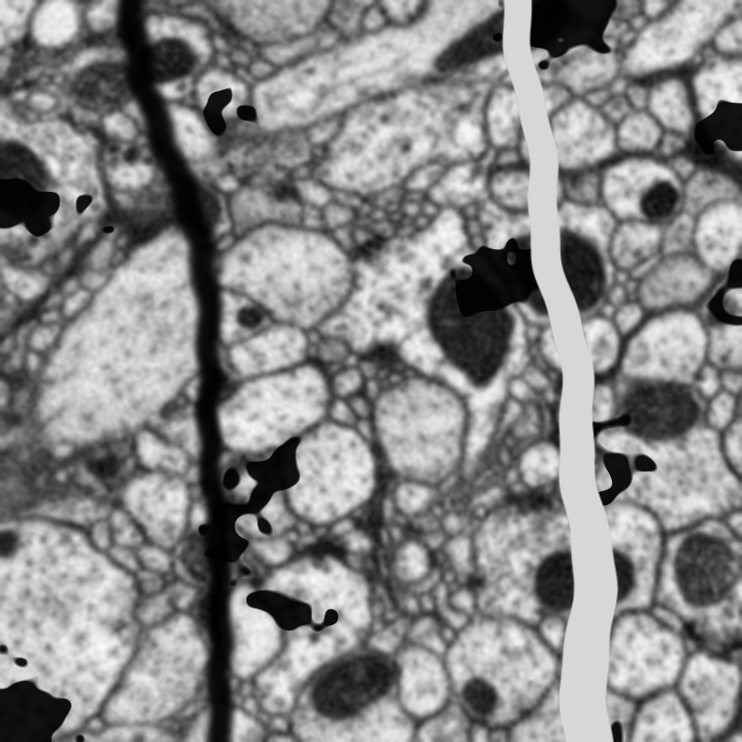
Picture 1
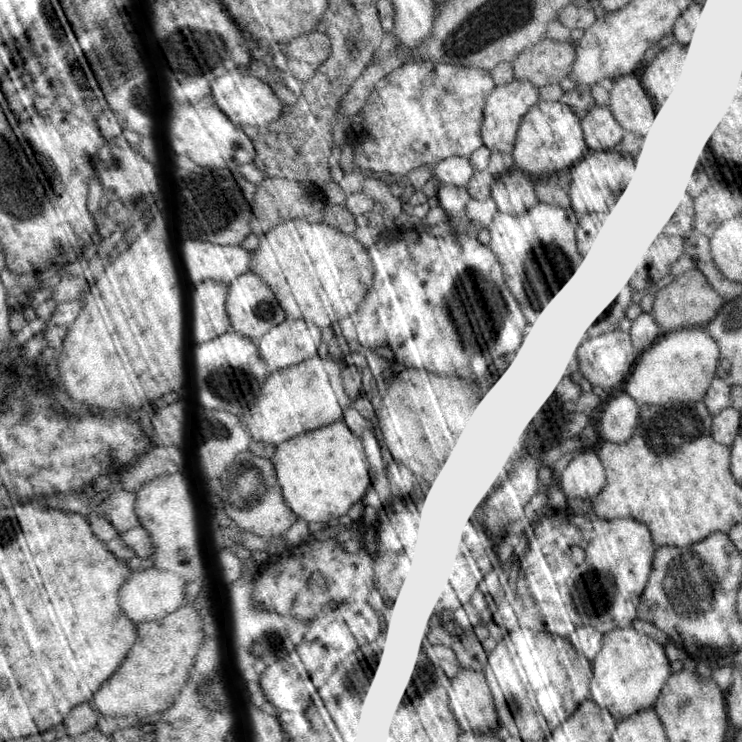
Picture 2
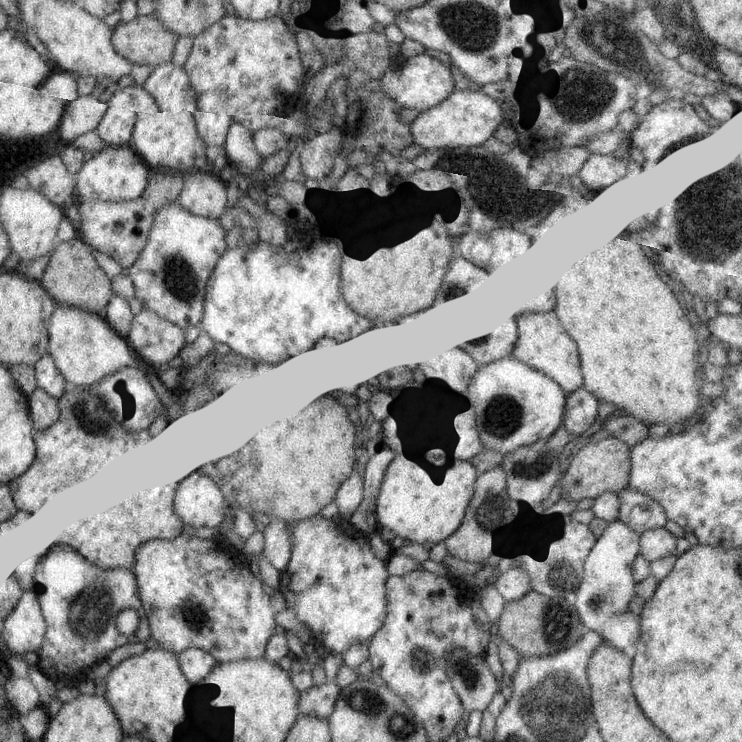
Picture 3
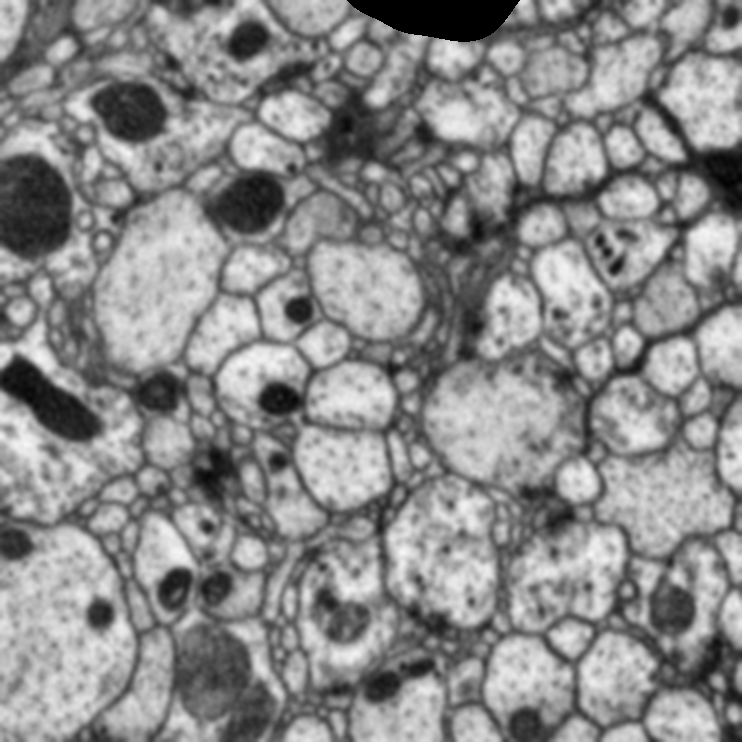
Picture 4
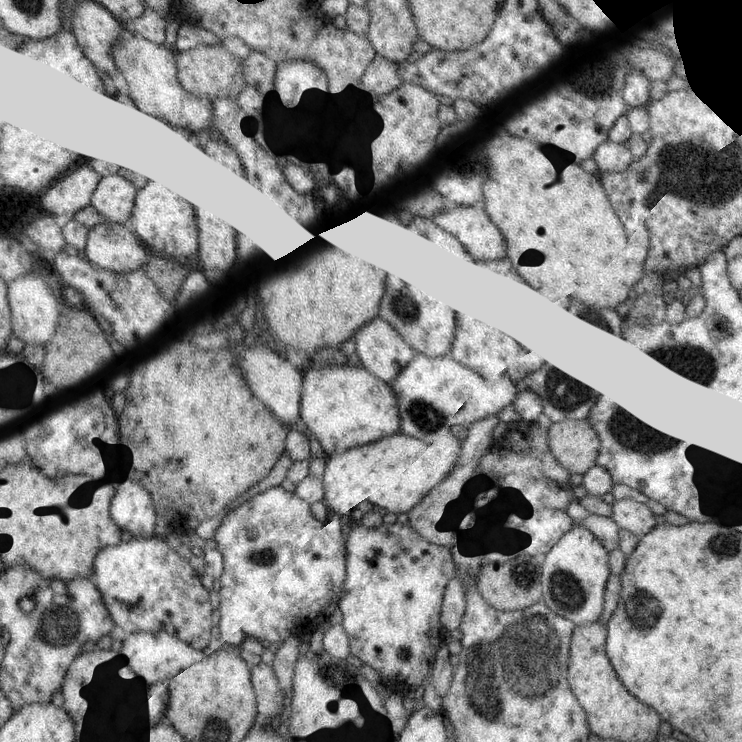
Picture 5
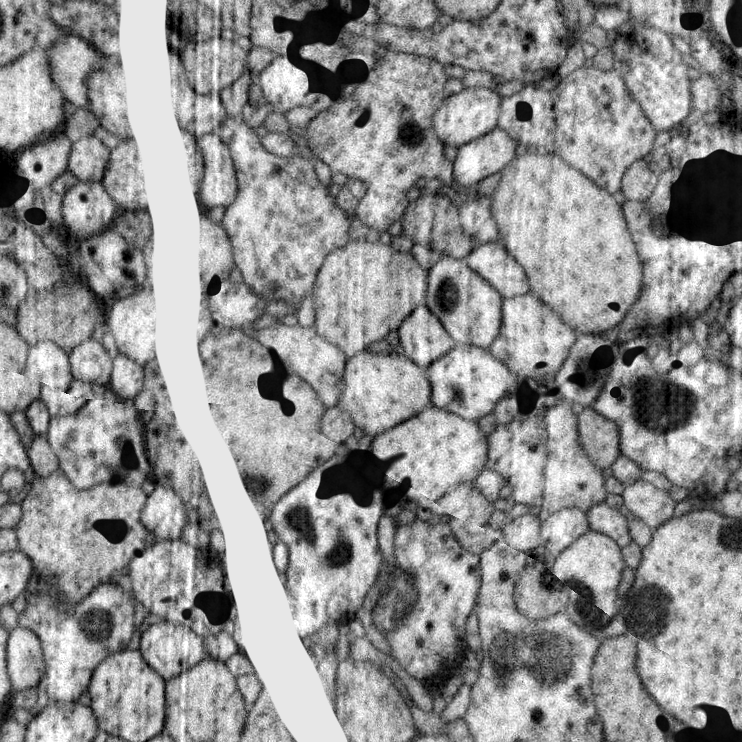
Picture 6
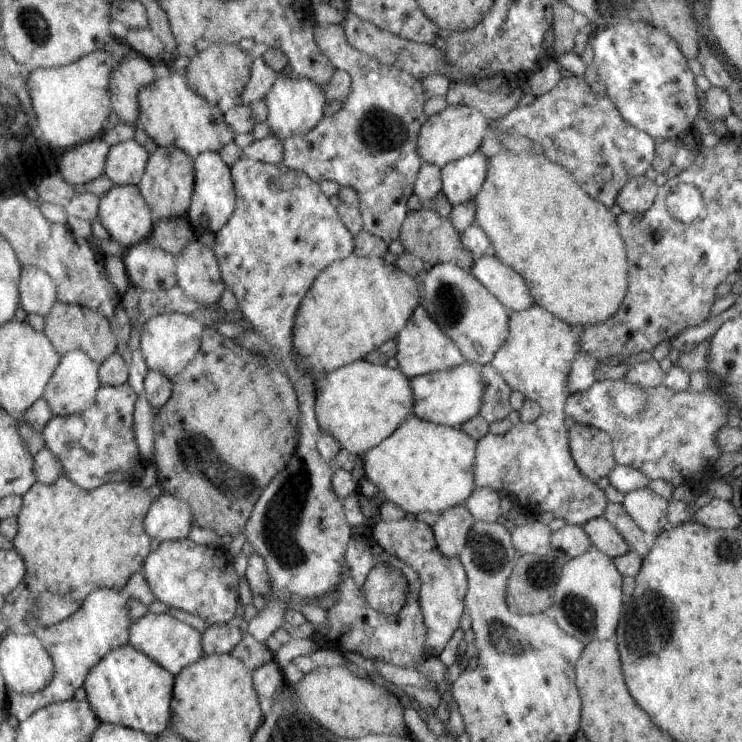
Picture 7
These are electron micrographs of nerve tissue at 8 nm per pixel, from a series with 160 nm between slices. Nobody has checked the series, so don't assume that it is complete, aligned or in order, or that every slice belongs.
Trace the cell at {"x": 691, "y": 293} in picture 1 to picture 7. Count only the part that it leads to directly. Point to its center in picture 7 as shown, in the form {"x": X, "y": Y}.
{"x": 68, "y": 327}

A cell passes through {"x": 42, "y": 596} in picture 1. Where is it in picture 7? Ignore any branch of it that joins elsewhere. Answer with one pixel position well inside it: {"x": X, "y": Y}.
{"x": 716, "y": 643}

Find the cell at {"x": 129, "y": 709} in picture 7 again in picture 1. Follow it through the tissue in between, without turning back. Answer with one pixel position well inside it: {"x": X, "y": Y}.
{"x": 643, "y": 658}

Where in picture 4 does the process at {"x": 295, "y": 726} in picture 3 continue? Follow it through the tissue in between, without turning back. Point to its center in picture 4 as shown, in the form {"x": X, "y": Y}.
{"x": 472, "y": 729}

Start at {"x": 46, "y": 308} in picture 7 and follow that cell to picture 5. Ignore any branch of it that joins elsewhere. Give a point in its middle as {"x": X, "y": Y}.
{"x": 34, "y": 310}

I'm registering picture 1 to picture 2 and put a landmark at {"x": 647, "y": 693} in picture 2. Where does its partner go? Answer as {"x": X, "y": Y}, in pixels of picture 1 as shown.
{"x": 662, "y": 684}

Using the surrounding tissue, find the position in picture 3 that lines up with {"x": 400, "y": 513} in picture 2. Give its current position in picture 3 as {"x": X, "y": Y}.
{"x": 342, "y": 549}

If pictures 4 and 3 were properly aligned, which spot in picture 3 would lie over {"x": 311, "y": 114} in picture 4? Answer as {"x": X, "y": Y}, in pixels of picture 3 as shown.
{"x": 397, "y": 83}

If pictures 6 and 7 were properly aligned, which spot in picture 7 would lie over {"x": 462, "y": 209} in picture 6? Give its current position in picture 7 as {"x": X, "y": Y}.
{"x": 455, "y": 218}

